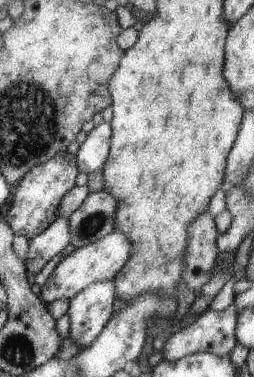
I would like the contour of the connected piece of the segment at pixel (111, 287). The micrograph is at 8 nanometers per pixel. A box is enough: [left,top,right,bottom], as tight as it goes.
[69,281,117,350]

